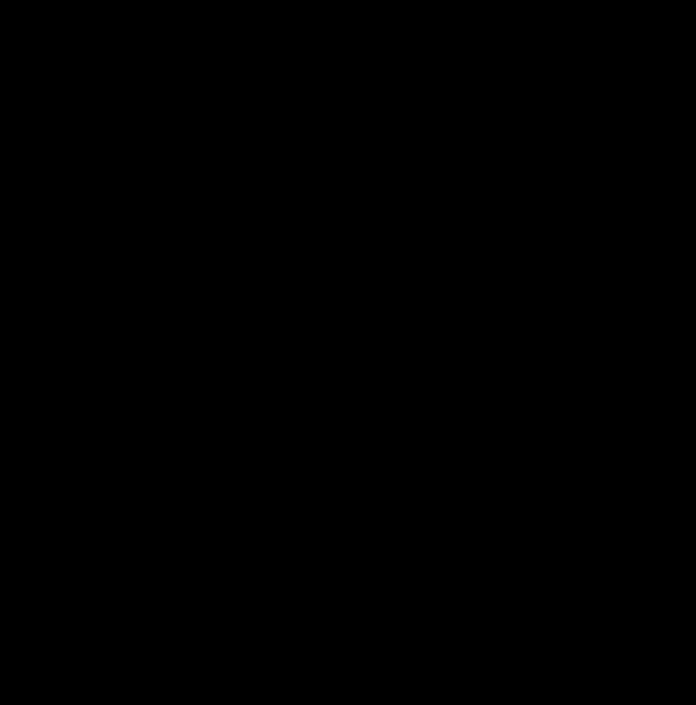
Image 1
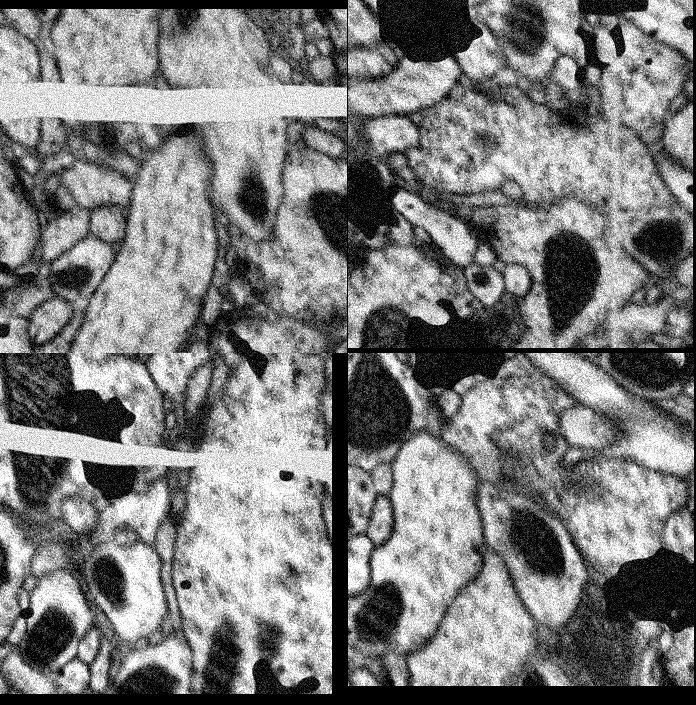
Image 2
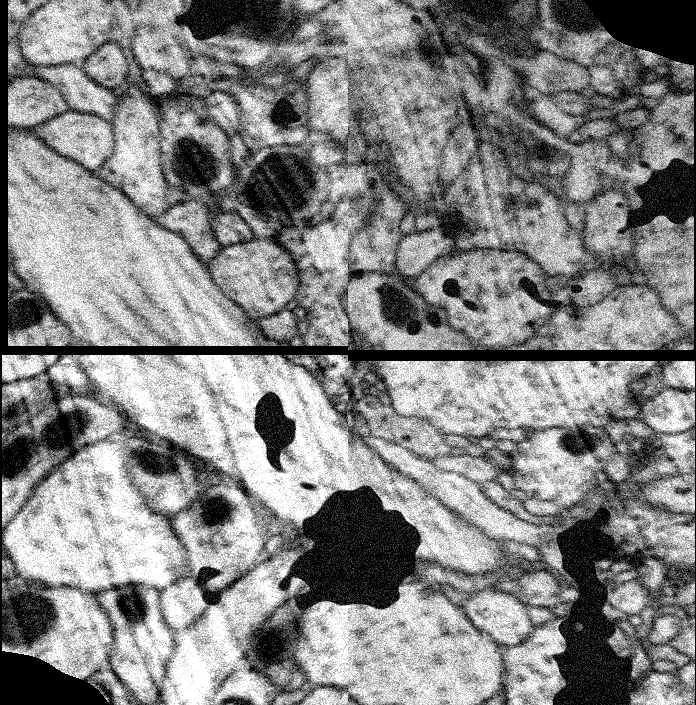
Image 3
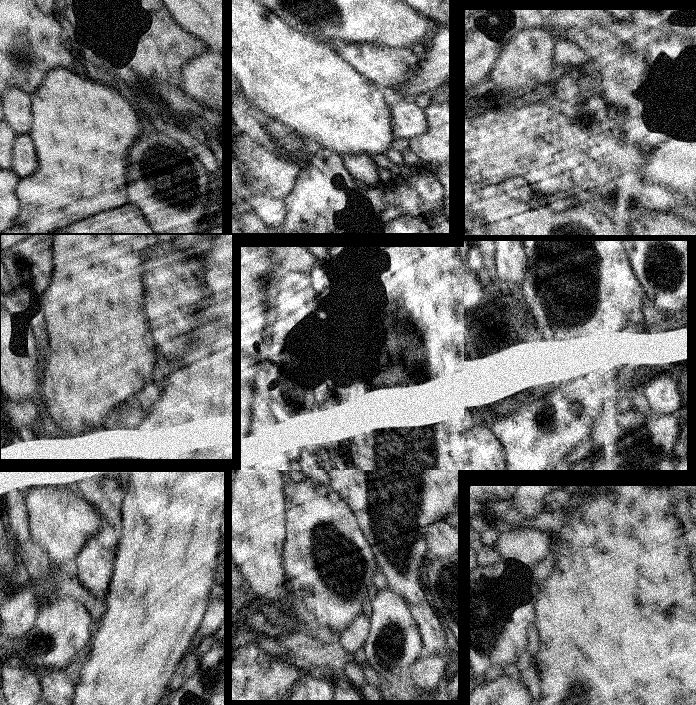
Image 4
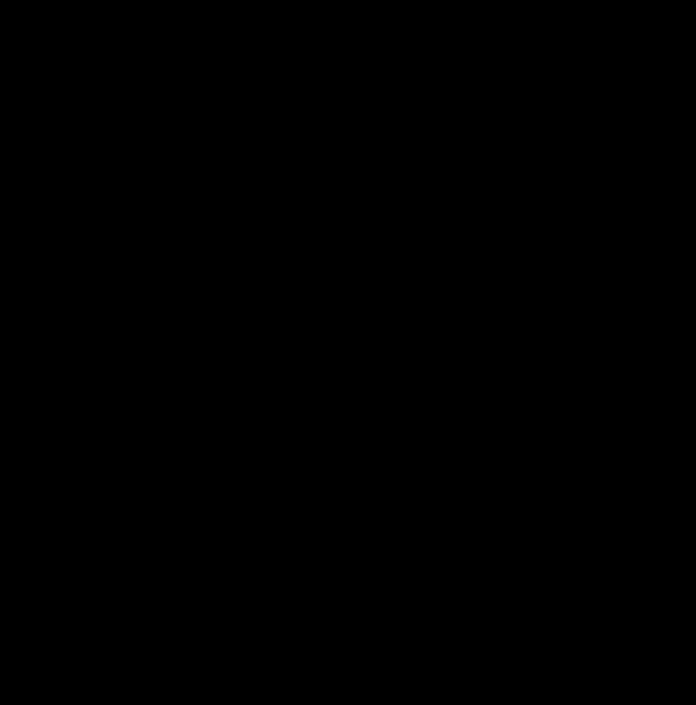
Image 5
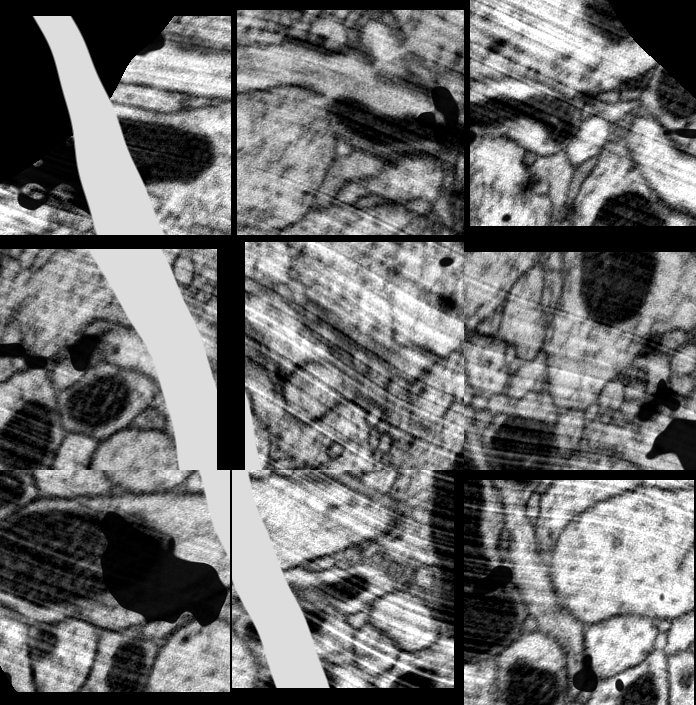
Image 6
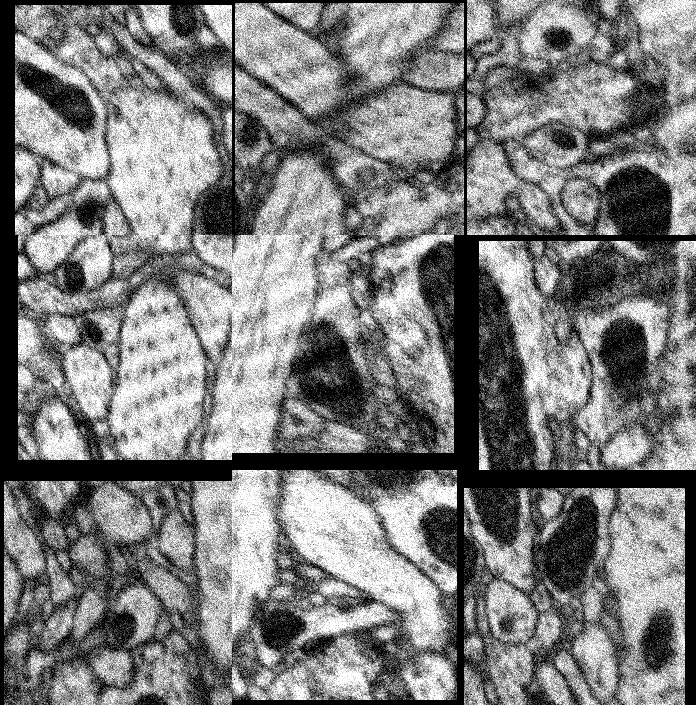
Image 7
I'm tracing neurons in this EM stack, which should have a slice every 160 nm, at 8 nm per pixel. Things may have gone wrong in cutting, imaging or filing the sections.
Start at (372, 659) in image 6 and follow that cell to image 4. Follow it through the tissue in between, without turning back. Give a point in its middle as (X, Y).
(25, 154)

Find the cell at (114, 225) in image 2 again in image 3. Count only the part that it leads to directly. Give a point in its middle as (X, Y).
(501, 615)

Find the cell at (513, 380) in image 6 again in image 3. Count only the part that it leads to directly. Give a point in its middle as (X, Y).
(476, 469)

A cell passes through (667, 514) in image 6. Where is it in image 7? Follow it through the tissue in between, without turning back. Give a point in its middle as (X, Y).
(162, 374)

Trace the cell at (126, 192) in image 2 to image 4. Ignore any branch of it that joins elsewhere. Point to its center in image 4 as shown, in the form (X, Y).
(63, 524)

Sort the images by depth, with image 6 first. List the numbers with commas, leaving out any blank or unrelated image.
6, 3, 7, 4, 2

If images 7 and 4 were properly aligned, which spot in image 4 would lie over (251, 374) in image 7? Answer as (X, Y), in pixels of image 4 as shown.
(227, 354)

